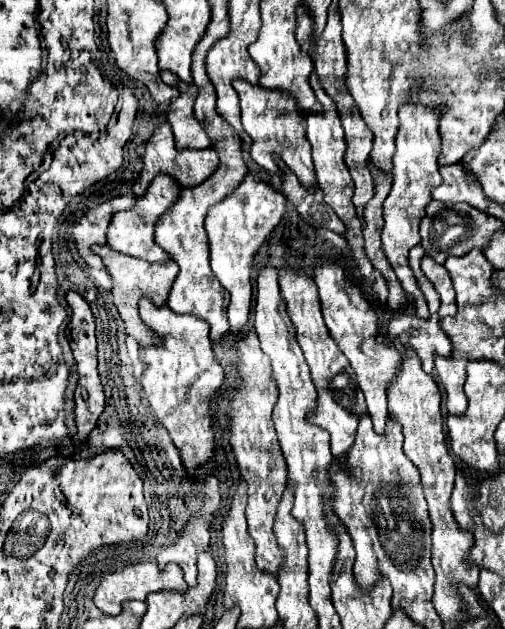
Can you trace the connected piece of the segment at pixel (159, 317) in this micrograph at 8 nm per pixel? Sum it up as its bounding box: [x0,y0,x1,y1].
[138,296,224,476]

